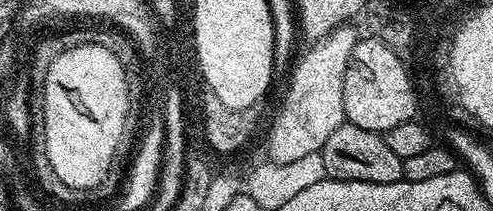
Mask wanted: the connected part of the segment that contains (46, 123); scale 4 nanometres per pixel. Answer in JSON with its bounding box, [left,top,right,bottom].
[41,44,131,188]

